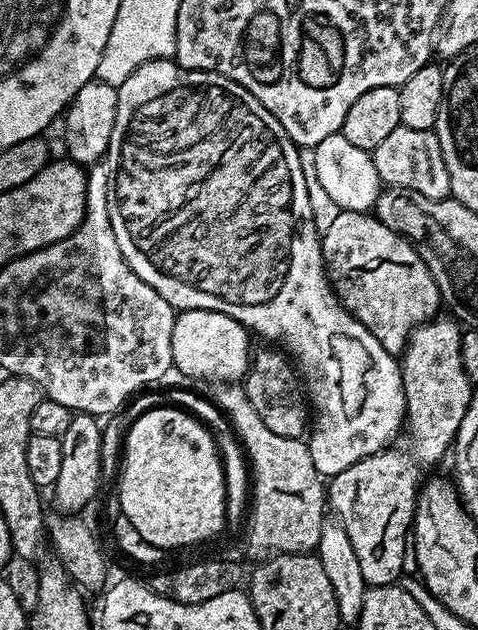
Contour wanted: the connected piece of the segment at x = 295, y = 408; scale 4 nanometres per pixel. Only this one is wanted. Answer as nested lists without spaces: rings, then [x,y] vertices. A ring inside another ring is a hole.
[[[273,347],[256,348],[252,352],[251,366],[243,378],[243,388],[249,397],[249,407],[256,410],[258,417],[279,437],[300,439],[309,425],[309,409],[301,381],[291,361]]]

